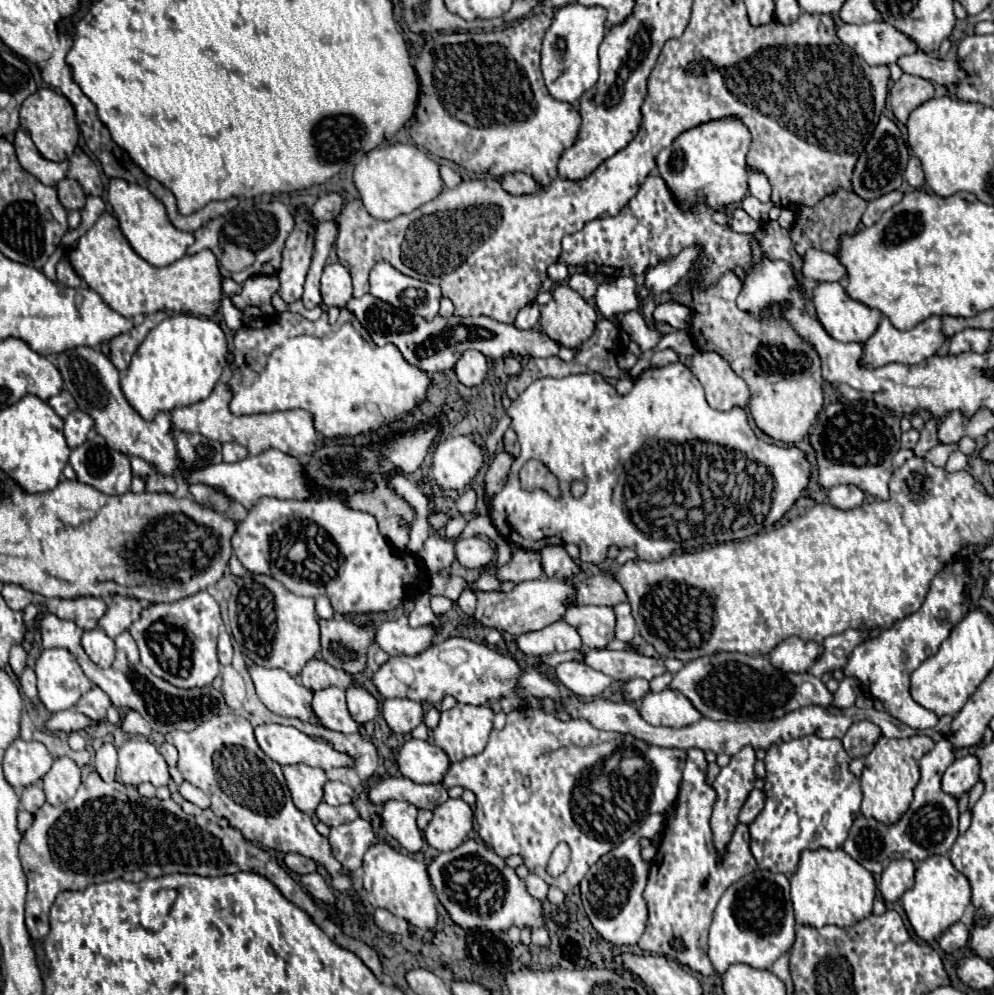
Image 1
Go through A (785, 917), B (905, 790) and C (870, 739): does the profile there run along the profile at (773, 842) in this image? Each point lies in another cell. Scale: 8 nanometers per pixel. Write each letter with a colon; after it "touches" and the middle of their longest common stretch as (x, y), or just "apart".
A: touches (774, 872)
B: touches (862, 796)
C: touches (844, 749)

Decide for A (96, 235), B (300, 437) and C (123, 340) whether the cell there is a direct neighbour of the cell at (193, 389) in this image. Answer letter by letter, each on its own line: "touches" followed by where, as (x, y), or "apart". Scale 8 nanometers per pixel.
A: touches (195, 314)
B: touches (199, 400)
C: touches (145, 338)

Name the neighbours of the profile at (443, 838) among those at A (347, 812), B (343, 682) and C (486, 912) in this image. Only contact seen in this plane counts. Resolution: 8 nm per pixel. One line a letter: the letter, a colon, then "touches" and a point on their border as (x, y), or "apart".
A: apart
B: apart
C: touches (454, 847)

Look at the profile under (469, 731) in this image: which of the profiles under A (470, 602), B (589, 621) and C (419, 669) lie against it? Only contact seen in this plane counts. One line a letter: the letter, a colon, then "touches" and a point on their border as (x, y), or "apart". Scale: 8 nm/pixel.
A: apart
B: apart
C: touches (472, 704)

